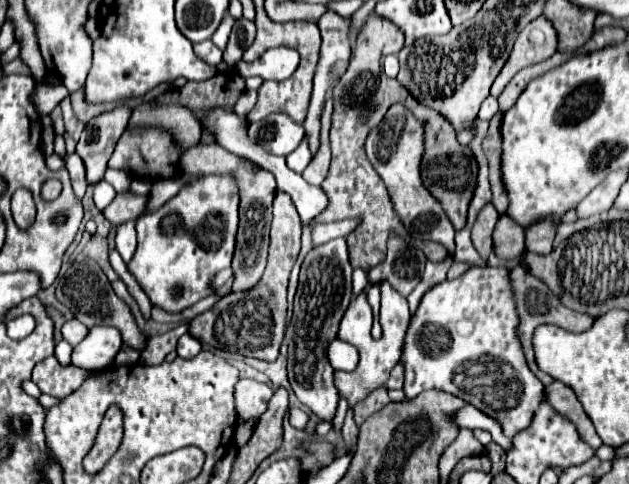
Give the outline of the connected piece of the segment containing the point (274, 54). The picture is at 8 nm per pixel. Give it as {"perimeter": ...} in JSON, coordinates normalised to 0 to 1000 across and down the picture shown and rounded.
{"perimeter":[[[431,99],[424,103],[412,124],[405,128],[380,128],[377,149],[390,161],[396,157],[415,157],[418,165],[456,165],[469,145],[475,128],[475,107],[466,99]]]}

